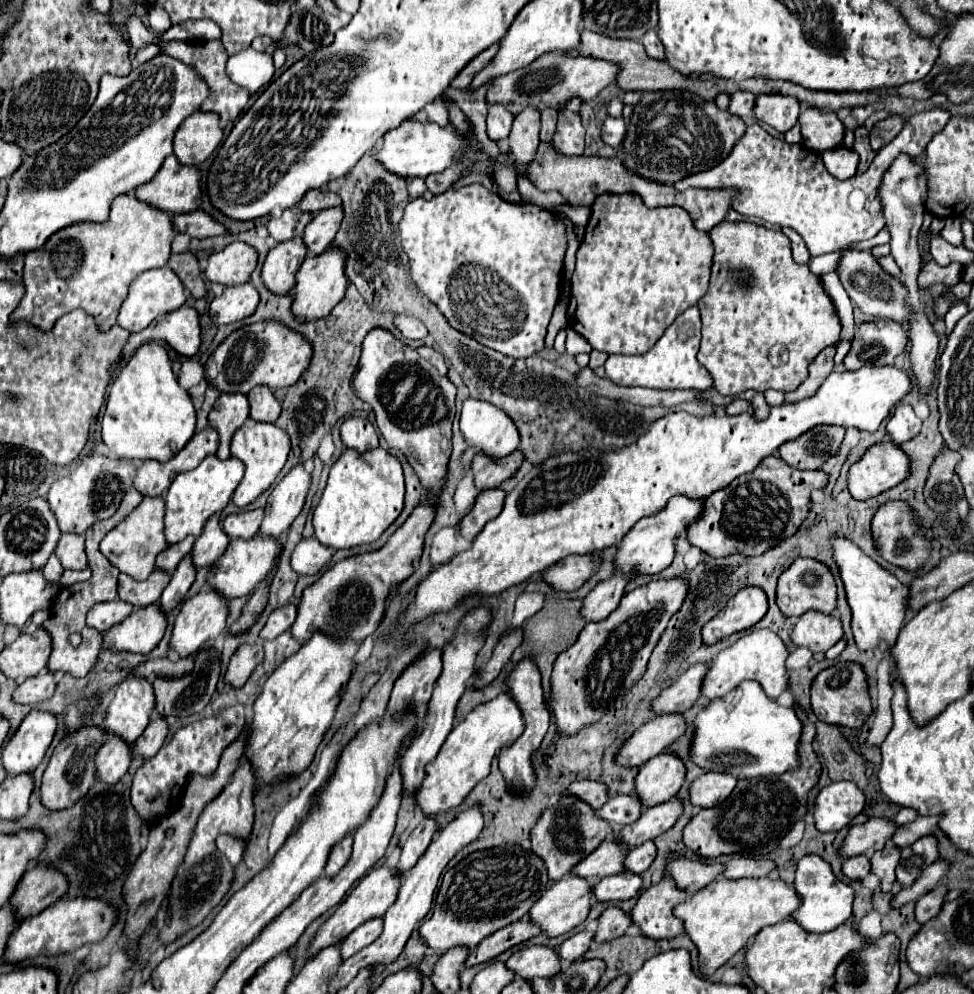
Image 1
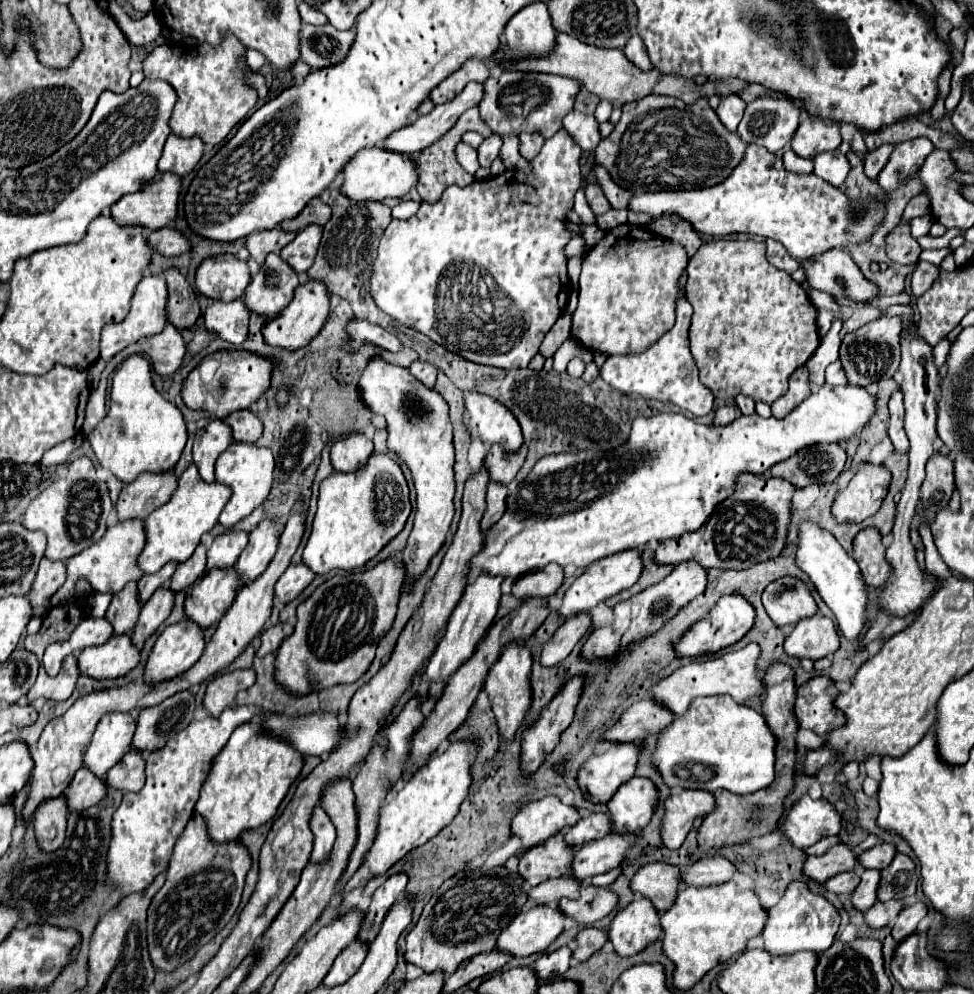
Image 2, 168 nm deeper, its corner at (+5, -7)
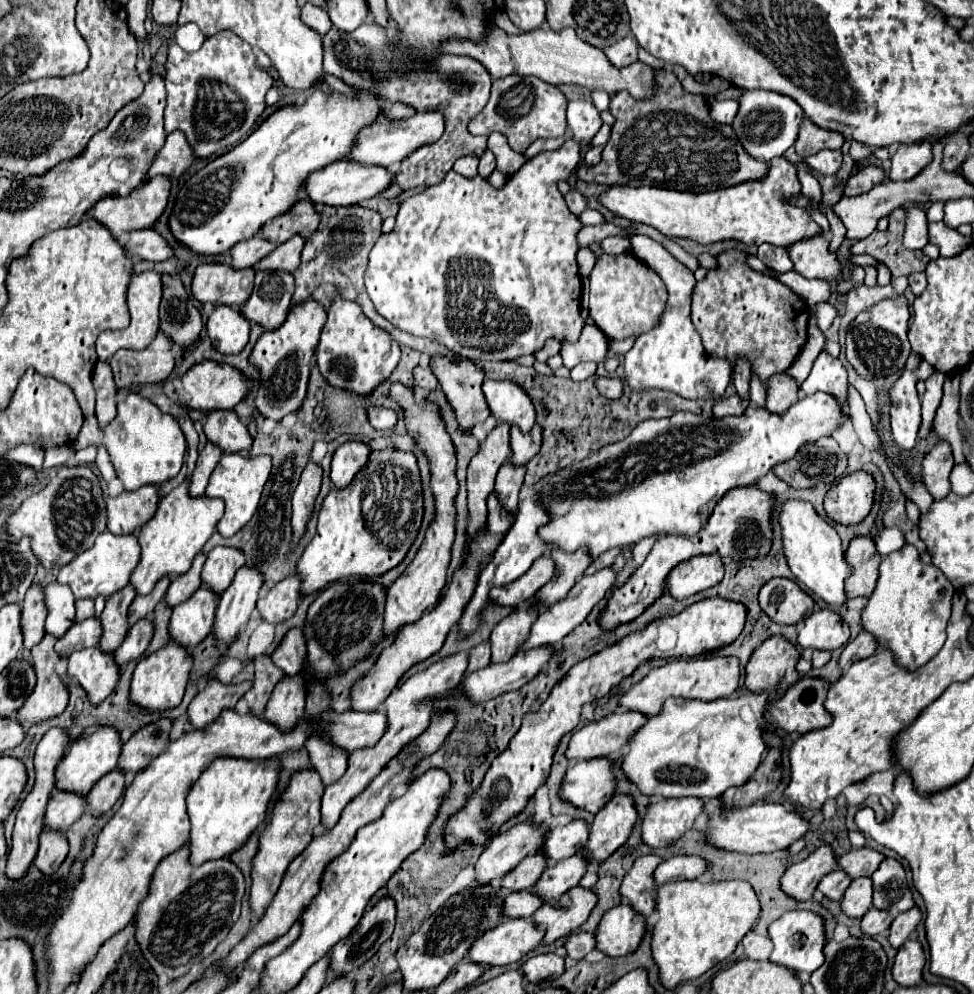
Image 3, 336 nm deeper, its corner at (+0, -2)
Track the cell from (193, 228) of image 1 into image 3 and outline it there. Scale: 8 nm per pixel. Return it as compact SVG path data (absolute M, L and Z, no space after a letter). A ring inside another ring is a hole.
M153 229L133 231L129 235L129 239L123 243L123 249L125 249L127 257L135 255L135 257L139 257L143 261L151 261L151 263L159 263L159 261L165 261L165 259L173 257L171 247Z

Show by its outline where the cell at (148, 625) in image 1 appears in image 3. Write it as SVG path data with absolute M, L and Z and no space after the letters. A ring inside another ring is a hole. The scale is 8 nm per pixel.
M97 647L79 649L69 655L67 679L83 687L91 705L101 705L119 681L119 667L113 661L113 653L101 653Z

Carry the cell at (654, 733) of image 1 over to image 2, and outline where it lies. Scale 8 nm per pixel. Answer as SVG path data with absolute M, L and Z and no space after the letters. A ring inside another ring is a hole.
M624 742L612 744L606 752L594 754L586 764L582 764L578 782L584 796L592 802L608 802L614 792L634 776L644 744L626 746Z

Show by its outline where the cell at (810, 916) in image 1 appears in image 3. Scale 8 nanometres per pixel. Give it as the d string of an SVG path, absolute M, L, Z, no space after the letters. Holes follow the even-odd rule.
M789 911L783 917L779 917L769 927L769 937L773 941L773 953L769 955L769 961L781 967L787 967L795 975L813 973L819 969L825 961L823 957L823 945L825 945L825 931L823 921L811 911Z

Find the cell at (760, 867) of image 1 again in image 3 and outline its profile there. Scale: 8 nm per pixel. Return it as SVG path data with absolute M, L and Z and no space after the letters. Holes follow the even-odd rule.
M677 855L667 861L661 861L653 873L653 879L657 885L661 885L675 879L697 879L705 871L707 871L707 863L701 857Z

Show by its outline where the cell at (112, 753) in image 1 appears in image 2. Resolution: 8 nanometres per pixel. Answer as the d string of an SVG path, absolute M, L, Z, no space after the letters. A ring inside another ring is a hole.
M84 766L74 774L70 786L66 788L66 798L68 798L68 808L70 810L86 810L94 804L98 804L108 792L106 780L98 778Z

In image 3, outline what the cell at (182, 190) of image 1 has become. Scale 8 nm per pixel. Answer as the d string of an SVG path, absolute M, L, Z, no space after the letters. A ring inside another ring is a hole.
M153 177L153 179L145 179L143 183L137 185L137 189L133 189L127 197L107 197L103 201L97 201L89 213L85 213L85 217L95 219L97 223L105 225L115 239L123 237L125 233L137 231L137 229L147 229L151 227L161 213L167 207L167 199L169 199L169 179L167 177Z

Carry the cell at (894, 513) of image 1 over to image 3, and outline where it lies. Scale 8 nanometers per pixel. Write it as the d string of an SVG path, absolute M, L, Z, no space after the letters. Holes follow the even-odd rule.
M855 537L845 551L845 561L851 565L851 575L845 581L847 597L869 597L875 589L881 557L871 537Z

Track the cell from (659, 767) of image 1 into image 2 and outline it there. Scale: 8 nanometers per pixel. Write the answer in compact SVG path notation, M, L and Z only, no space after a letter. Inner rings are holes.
M632 778L610 798L610 816L614 832L626 834L644 828L658 804L658 788L650 778Z

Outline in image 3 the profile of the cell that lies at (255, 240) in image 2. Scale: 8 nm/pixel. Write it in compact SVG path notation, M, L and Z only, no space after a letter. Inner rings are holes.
M255 235L239 245L235 245L231 249L231 267L235 269L247 269L247 267L253 267L257 261L261 261L265 255L269 255L277 245L271 243L271 241L265 241L263 237Z

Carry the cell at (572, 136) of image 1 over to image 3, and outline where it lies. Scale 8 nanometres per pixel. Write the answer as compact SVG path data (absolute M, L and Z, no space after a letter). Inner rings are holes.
M569 139L569 141L565 141L565 145L561 149L551 151L551 153L539 153L537 157L529 159L515 175L511 175L507 179L507 185L503 189L491 187L481 177L465 179L459 173L449 171L443 183L433 185L417 195L407 197L399 207L393 231L387 235L381 235L369 253L365 285L367 285L367 293L369 293L375 309L379 311L379 315L385 317L389 323L393 323L401 331L407 331L417 337L435 339L441 345L445 345L449 351L453 351L455 355L475 359L475 361L487 361L487 363L489 361L511 361L521 355L533 355L535 351L539 351L545 345L547 339L553 339L553 337L559 339L561 343L579 341L583 325L585 325L585 321L581 317L581 277L579 277L577 261L575 261L575 253L579 251L577 233L581 229L581 221L567 209L565 199L557 189L557 181L567 179L577 169L579 159L581 159L581 147L579 147L579 143Z

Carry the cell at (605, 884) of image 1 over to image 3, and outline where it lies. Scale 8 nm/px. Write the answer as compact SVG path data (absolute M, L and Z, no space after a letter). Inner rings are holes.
M573 887L573 889L569 889L567 893L563 893L563 897L561 897L561 909L553 909L551 905L541 905L541 907L537 909L537 913L531 915L531 919L533 919L533 923L535 923L537 927L543 927L543 929L545 929L543 943L553 943L553 941L559 939L559 937L567 937L567 935L571 935L573 931L577 931L577 929L587 921L587 917L589 917L589 913L591 913L591 909L595 907L595 903L597 903L597 895L595 895L591 889Z

